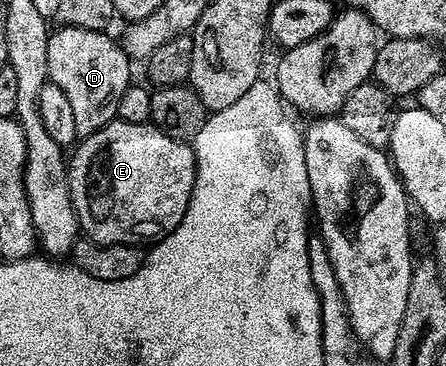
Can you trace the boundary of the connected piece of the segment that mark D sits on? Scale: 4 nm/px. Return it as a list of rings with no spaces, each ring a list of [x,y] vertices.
[[[65,24],[57,28],[59,30],[55,29],[48,40],[48,78],[58,85],[60,92],[64,92],[64,96],[68,96],[76,119],[76,132],[79,136],[85,136],[104,128],[109,122],[118,118],[120,96],[124,96],[126,89],[132,85],[132,78],[130,78],[132,60],[115,39],[113,42],[109,38],[109,33]]]

